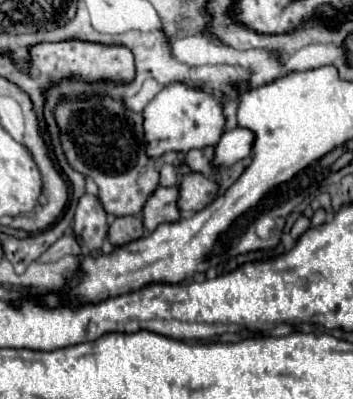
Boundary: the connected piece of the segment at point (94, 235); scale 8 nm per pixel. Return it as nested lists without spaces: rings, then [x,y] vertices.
[[[83,195],[75,209],[73,219],[73,231],[77,237],[77,243],[81,247],[87,247],[89,251],[101,249],[103,239],[107,237],[107,213],[101,207],[101,201],[95,195]]]

